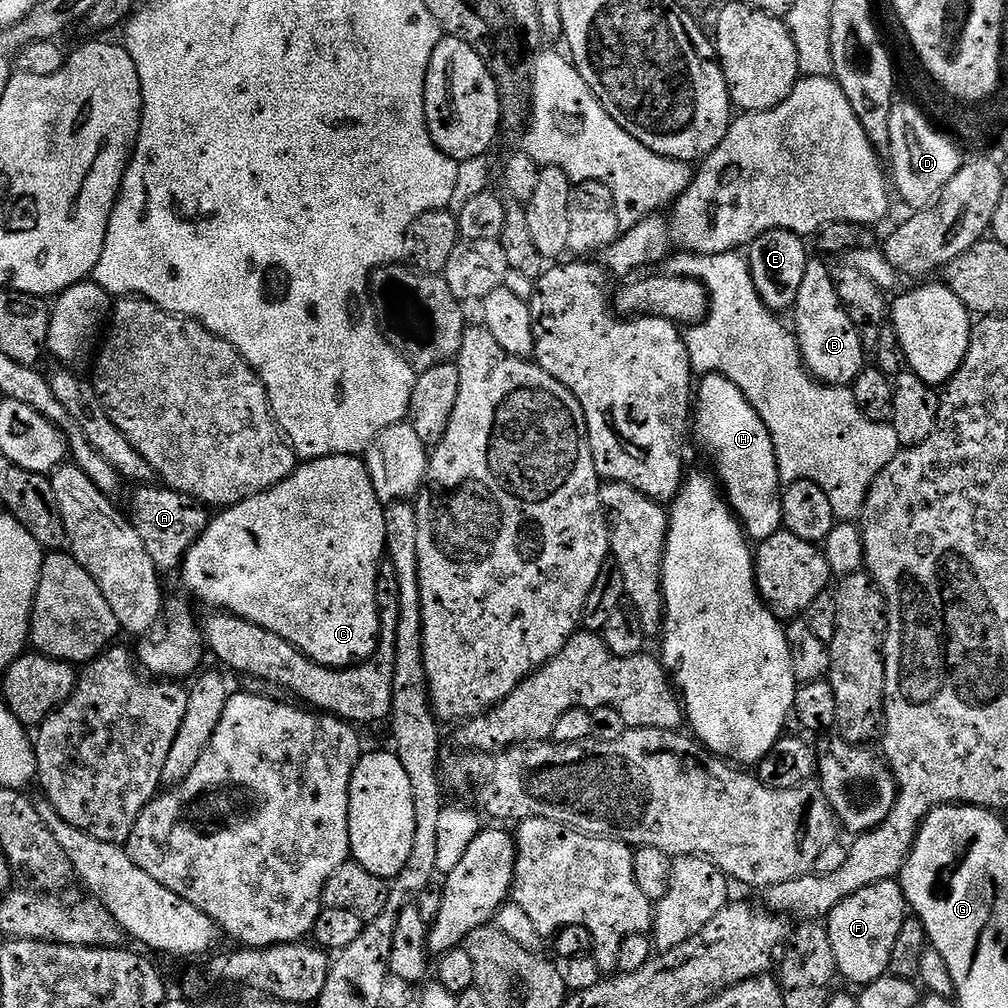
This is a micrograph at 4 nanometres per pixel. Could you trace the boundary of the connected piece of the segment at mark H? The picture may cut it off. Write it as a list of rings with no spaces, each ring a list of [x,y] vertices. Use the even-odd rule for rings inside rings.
[[[710,372],[699,377],[698,387],[694,392],[694,436],[695,432],[716,467],[715,475],[718,477],[719,487],[726,493],[732,511],[736,513],[749,537],[759,542],[781,531],[784,523],[784,501],[772,435],[756,407],[729,376],[724,376],[721,372]]]

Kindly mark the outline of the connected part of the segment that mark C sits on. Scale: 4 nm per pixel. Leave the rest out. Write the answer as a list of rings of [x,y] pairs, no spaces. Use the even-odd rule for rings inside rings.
[[[351,454],[349,456],[320,456],[317,460],[304,460],[297,467],[295,472],[290,473],[282,482],[278,482],[273,488],[268,488],[264,492],[260,492],[257,496],[252,496],[248,500],[244,500],[241,504],[233,504],[225,507],[223,510],[209,519],[206,530],[194,542],[194,546],[189,548],[188,553],[184,555],[182,567],[184,567],[184,580],[192,588],[208,588],[208,600],[212,606],[219,606],[221,609],[229,612],[235,612],[237,616],[244,617],[245,620],[254,622],[258,626],[262,626],[266,630],[270,630],[274,634],[278,634],[283,640],[288,640],[296,648],[300,649],[305,656],[308,656],[317,664],[324,664],[328,668],[350,668],[353,664],[361,664],[363,660],[368,660],[376,653],[376,645],[380,642],[380,603],[376,601],[376,585],[380,578],[380,565],[386,556],[386,518],[384,517],[385,505],[378,498],[378,494],[372,485],[372,479],[368,473],[368,465],[359,455]]]

